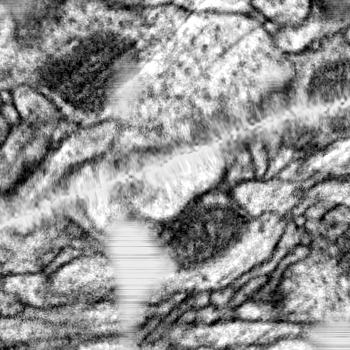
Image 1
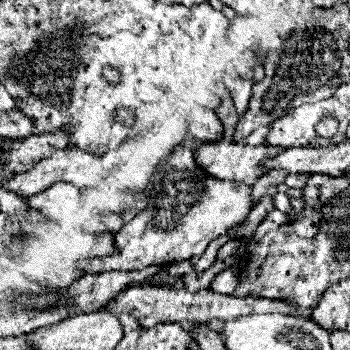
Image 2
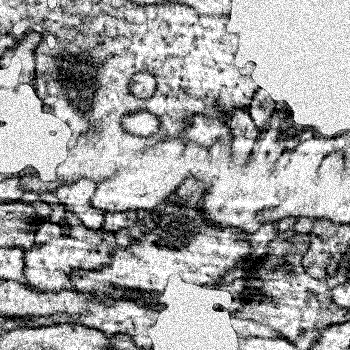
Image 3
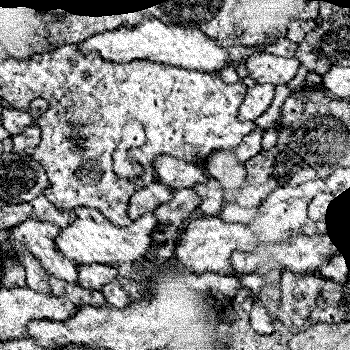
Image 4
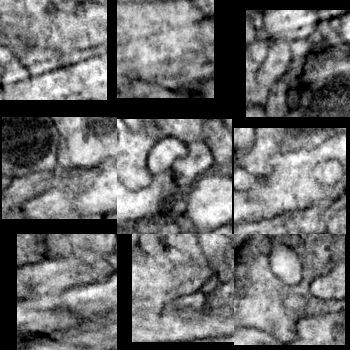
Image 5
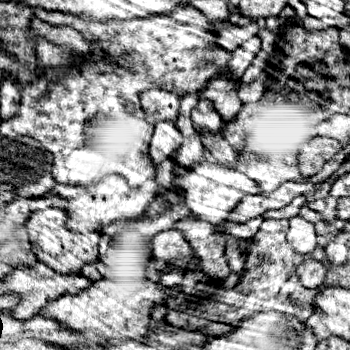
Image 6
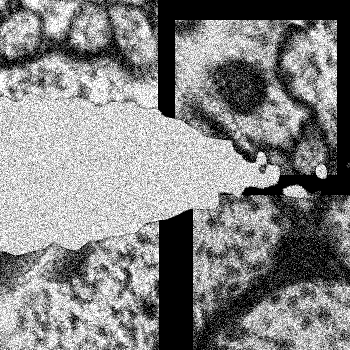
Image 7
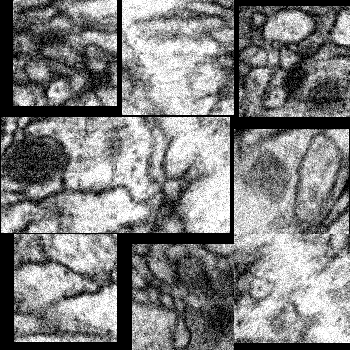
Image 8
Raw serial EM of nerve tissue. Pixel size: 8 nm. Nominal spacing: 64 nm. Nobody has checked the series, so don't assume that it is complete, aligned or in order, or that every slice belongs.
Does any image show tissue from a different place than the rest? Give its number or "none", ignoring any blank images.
7

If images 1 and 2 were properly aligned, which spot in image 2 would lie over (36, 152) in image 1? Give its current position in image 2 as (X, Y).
(3, 143)

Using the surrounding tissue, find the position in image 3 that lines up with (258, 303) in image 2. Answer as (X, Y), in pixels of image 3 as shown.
(268, 330)

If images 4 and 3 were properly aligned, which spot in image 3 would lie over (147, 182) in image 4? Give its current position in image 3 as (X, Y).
(157, 137)

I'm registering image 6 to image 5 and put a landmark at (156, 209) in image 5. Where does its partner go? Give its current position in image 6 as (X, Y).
(160, 205)

